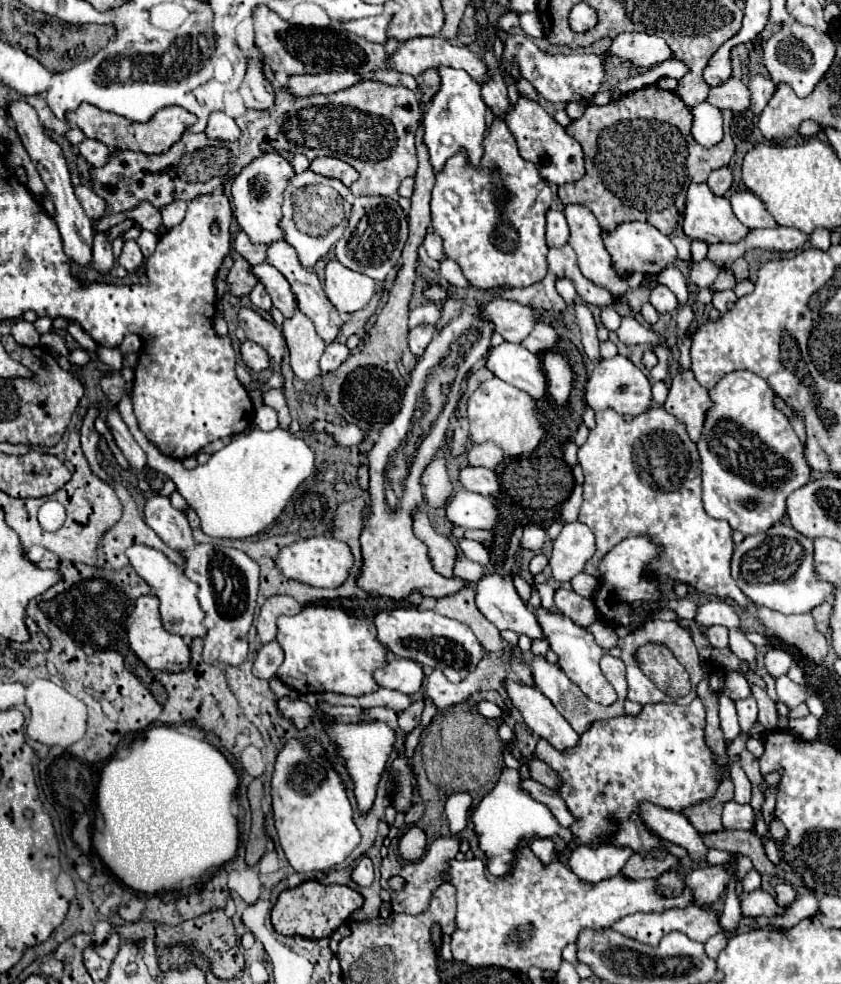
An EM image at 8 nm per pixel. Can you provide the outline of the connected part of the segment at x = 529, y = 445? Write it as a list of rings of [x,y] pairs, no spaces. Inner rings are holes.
[[[493,377],[483,381],[477,391],[469,397],[467,403],[467,419],[469,419],[469,437],[473,443],[493,441],[497,443],[505,455],[519,457],[521,453],[533,451],[543,439],[543,429],[539,419],[535,417],[535,401],[525,391]]]

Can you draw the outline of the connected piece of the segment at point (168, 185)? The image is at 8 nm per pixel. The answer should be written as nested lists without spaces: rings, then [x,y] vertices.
[[[189,133],[182,135],[181,141],[171,147],[163,155],[145,155],[135,151],[113,151],[109,161],[103,167],[91,167],[93,177],[93,193],[97,193],[107,203],[107,213],[125,213],[135,209],[139,203],[149,201],[153,207],[161,209],[175,199],[193,201],[199,195],[208,194],[221,188],[229,176],[214,177],[204,183],[185,183],[177,177],[177,167],[185,153],[211,145],[211,140],[204,133]]]

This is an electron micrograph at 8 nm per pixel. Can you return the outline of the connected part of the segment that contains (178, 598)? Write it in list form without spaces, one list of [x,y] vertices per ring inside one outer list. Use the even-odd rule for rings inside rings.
[[[133,545],[127,549],[127,557],[137,575],[145,579],[145,583],[153,589],[153,593],[161,601],[161,621],[165,631],[179,637],[205,637],[207,635],[207,629],[203,625],[205,613],[201,611],[197,601],[197,585],[189,581],[183,575],[183,571],[177,569],[161,551],[155,551],[145,545]]]

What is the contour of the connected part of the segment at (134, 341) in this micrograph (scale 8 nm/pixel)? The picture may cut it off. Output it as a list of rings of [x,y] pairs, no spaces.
[[[128,334],[125,336],[122,344],[119,346],[119,350],[124,355],[128,353],[138,352],[141,347],[141,338],[136,334]]]

